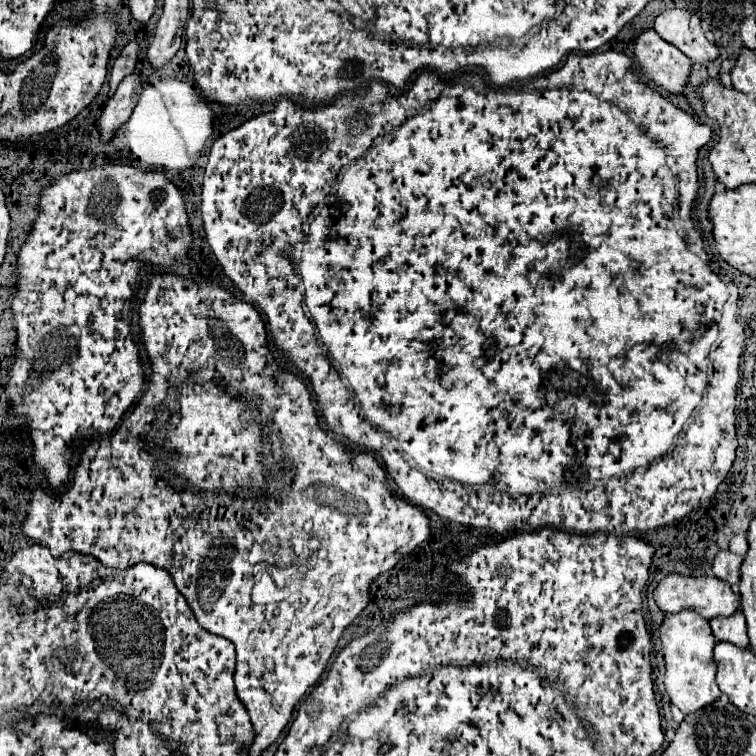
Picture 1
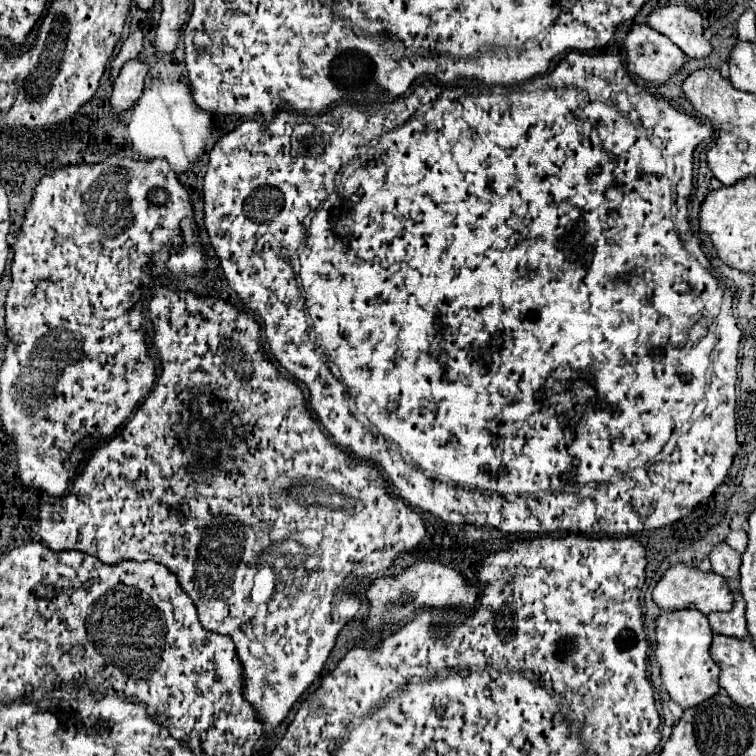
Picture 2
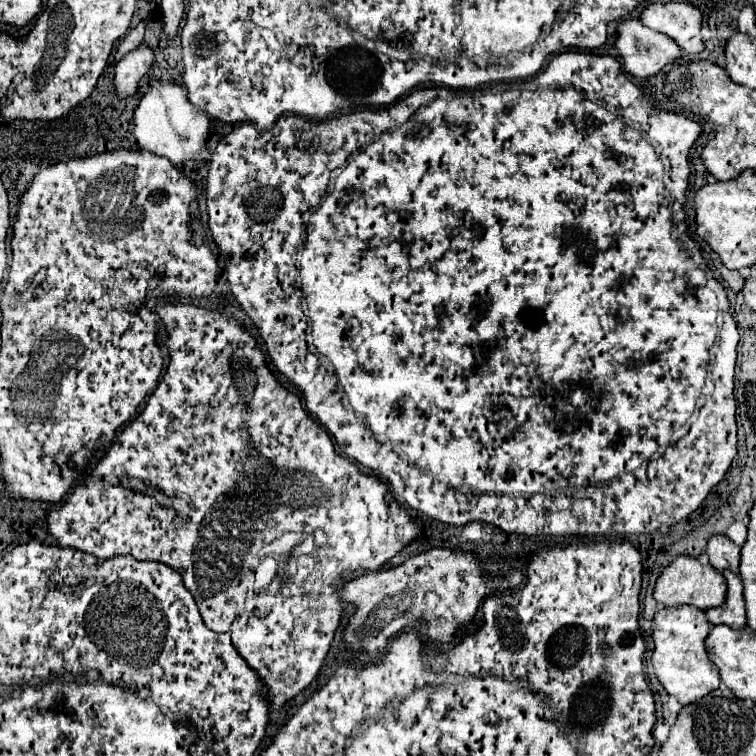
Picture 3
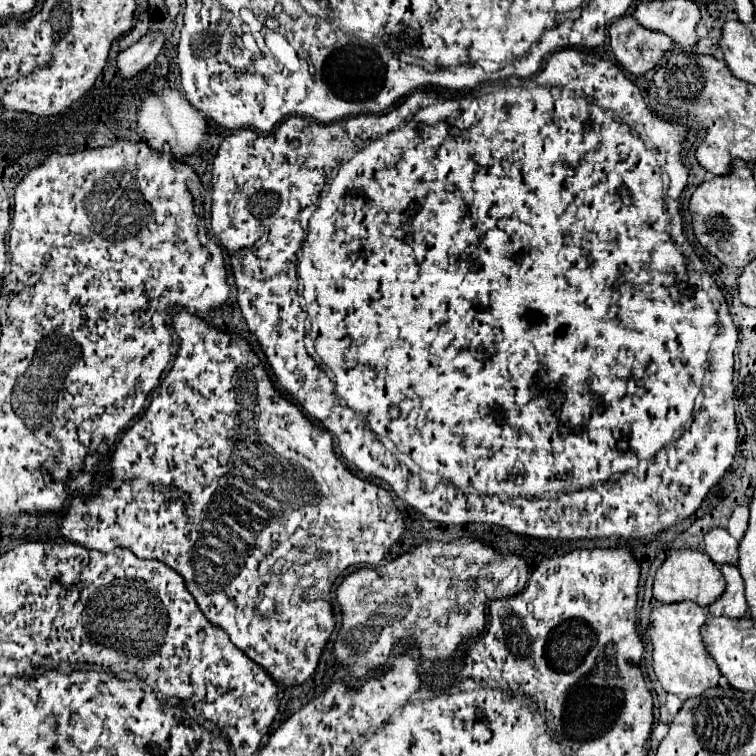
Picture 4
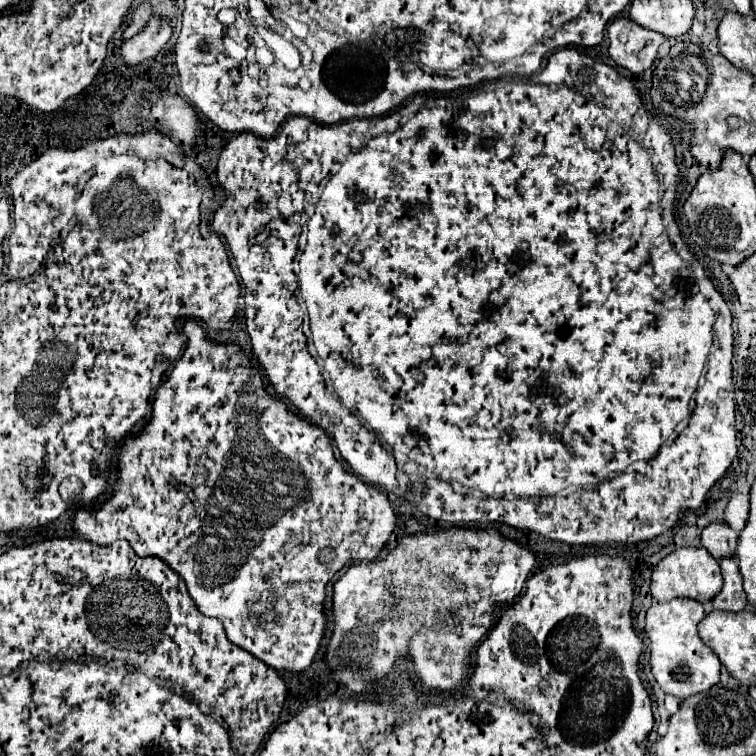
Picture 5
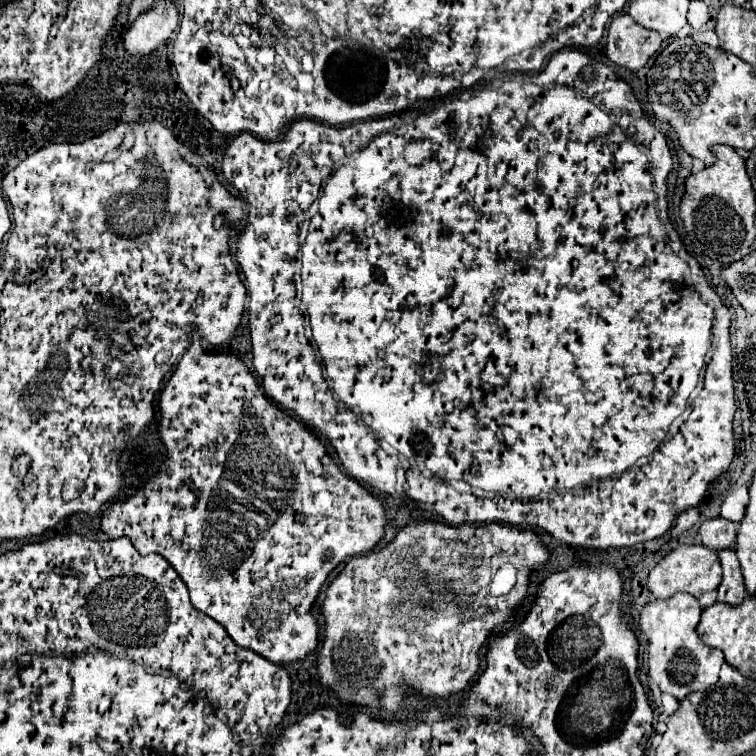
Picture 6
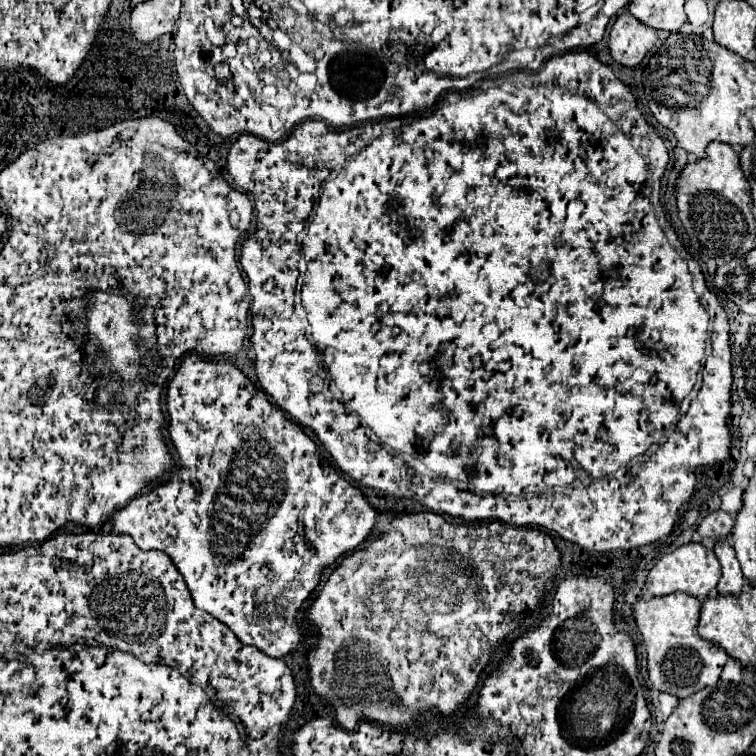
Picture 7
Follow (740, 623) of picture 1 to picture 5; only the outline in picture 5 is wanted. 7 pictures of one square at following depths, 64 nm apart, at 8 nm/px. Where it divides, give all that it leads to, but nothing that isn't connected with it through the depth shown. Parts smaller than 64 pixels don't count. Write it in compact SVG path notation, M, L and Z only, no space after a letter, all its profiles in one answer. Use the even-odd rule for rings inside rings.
M726 556L720 560L724 586L718 596L714 596L712 604L716 610L728 610L728 612L740 612L746 608L748 600L742 588L742 574L738 568L738 560L734 556Z

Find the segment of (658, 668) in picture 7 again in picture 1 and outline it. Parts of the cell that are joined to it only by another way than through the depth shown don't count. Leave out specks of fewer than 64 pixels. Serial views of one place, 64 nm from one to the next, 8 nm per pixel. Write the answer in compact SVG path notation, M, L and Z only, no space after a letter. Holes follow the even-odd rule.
M692 610L666 614L660 626L660 642L660 652L666 662L664 686L672 704L676 704L684 714L688 714L700 710L704 704L710 704L720 696L716 684L716 662L712 656L716 638L712 636L708 620L704 620Z

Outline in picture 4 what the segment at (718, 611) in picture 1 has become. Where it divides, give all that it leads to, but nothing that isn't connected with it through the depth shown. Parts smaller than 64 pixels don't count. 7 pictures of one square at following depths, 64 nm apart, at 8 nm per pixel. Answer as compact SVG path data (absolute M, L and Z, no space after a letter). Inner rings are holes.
M692 548L674 550L656 570L652 592L654 592L654 598L664 604L692 600L700 606L710 606L724 592L724 576L720 568L710 560L710 556L706 556L704 552L692 550Z

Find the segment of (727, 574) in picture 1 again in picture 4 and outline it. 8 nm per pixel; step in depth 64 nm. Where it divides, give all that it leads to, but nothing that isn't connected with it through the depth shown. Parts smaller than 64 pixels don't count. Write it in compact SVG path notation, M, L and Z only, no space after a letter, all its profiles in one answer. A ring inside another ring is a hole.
M712 528L704 534L704 552L714 564L736 564L738 540L726 528Z

